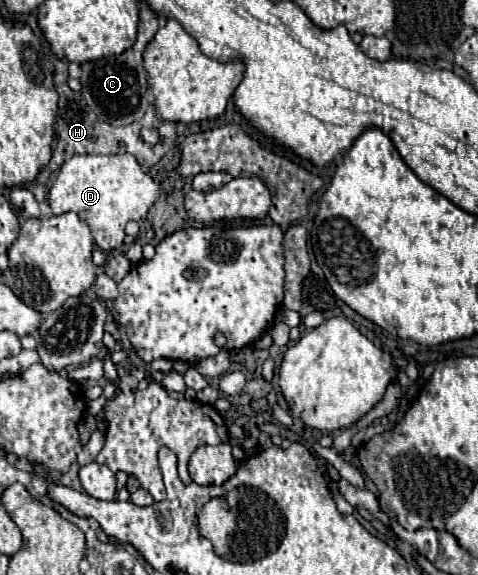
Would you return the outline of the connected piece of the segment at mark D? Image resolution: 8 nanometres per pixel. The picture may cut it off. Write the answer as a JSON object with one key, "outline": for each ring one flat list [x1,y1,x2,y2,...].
{"outline":[[84,154,84,156,72,156,66,160,52,182,50,188,50,208,54,214,64,214,68,210,76,212,92,230,92,236,96,240,96,246,102,248,104,252,116,250,124,242,124,226,130,220,142,220,146,218,150,206,158,200,160,196,160,182,156,182,148,172,142,170,140,162,132,154,114,154,114,156,102,156,102,154]]}

